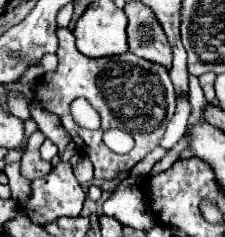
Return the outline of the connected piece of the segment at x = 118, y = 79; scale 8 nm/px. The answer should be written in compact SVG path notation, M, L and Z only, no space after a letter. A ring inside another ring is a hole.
M57 29L59 37L59 67L53 73L47 73L37 85L37 97L33 99L35 107L55 113L65 131L75 141L77 149L89 157L95 167L97 179L117 179L121 173L129 171L137 161L141 161L149 151L153 151L167 127L167 119L175 113L175 95L167 69L155 63L147 63L133 53L115 55L109 59L87 59L75 47L75 37L69 29ZM77 97L85 97L91 107L95 107L101 115L101 127L97 131L89 131L79 127L71 117L71 101ZM107 129L123 129L135 139L135 147L127 155L115 155L105 143L103 133Z

